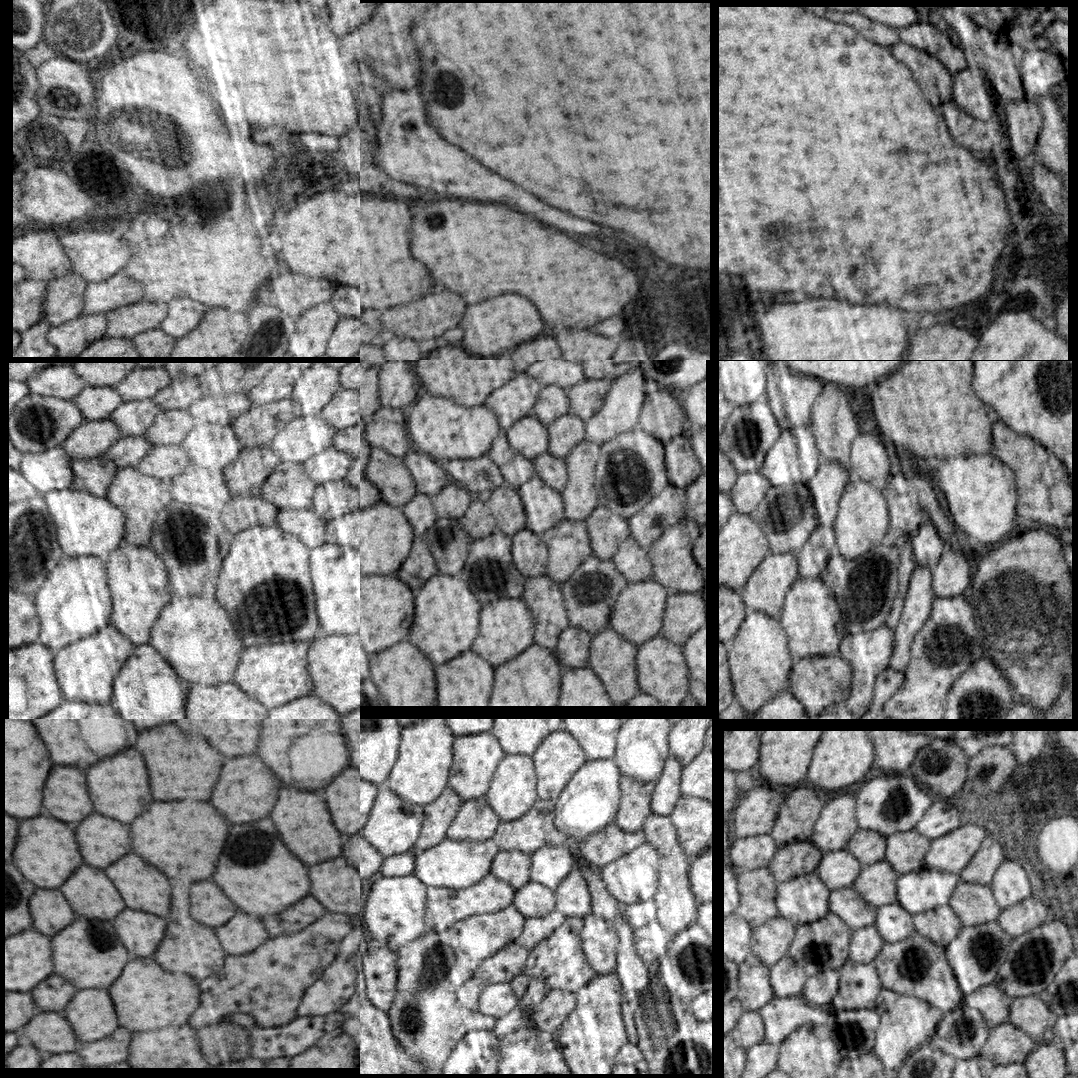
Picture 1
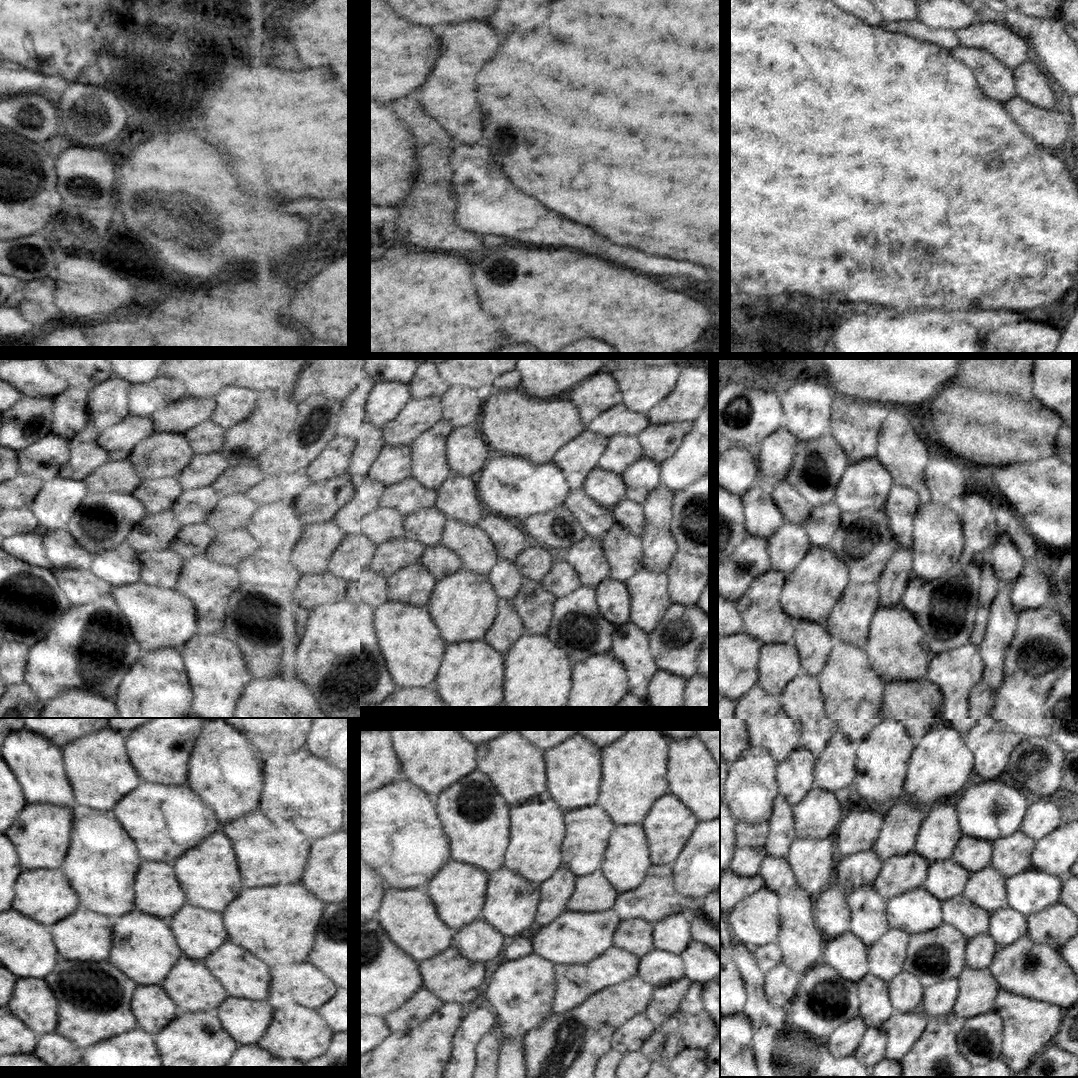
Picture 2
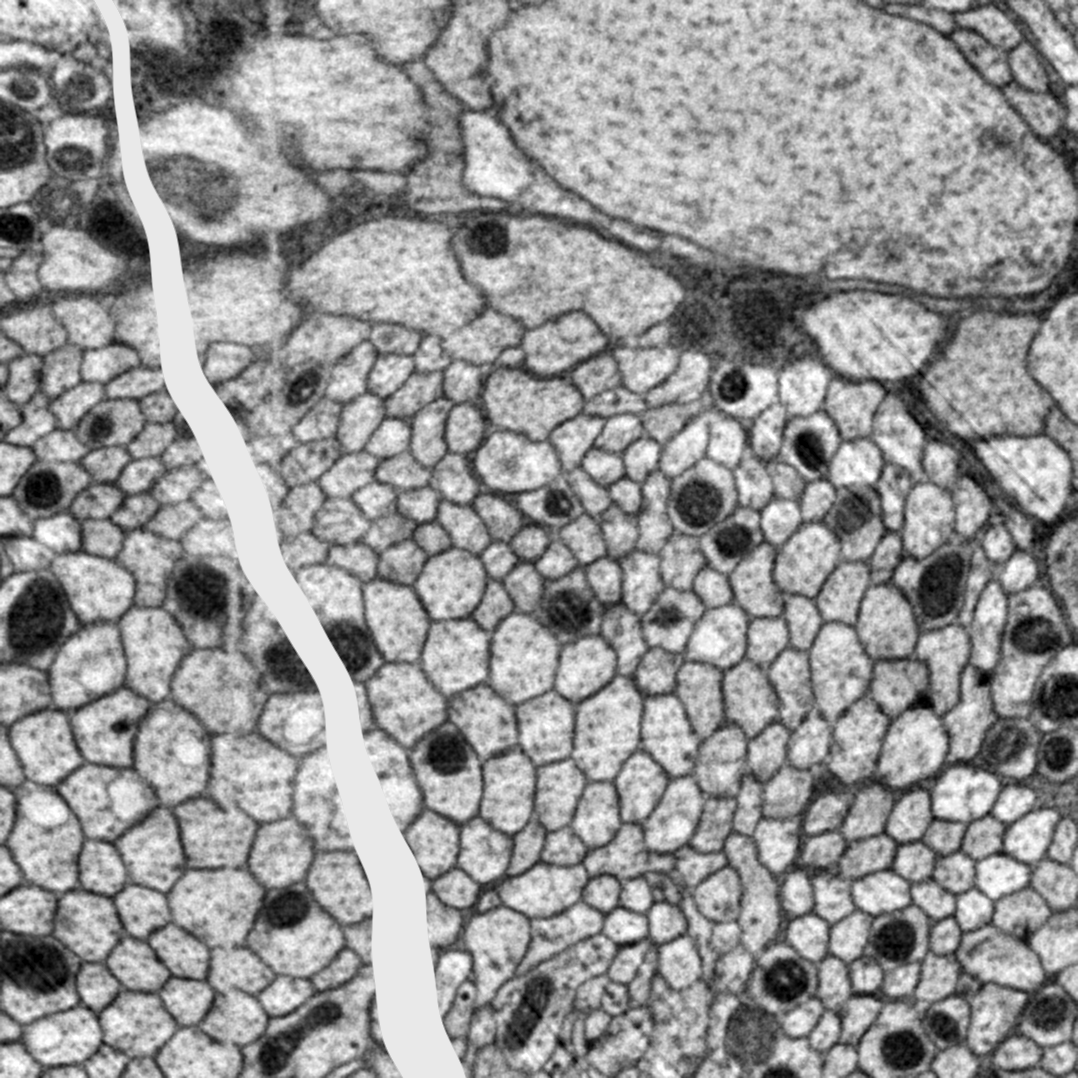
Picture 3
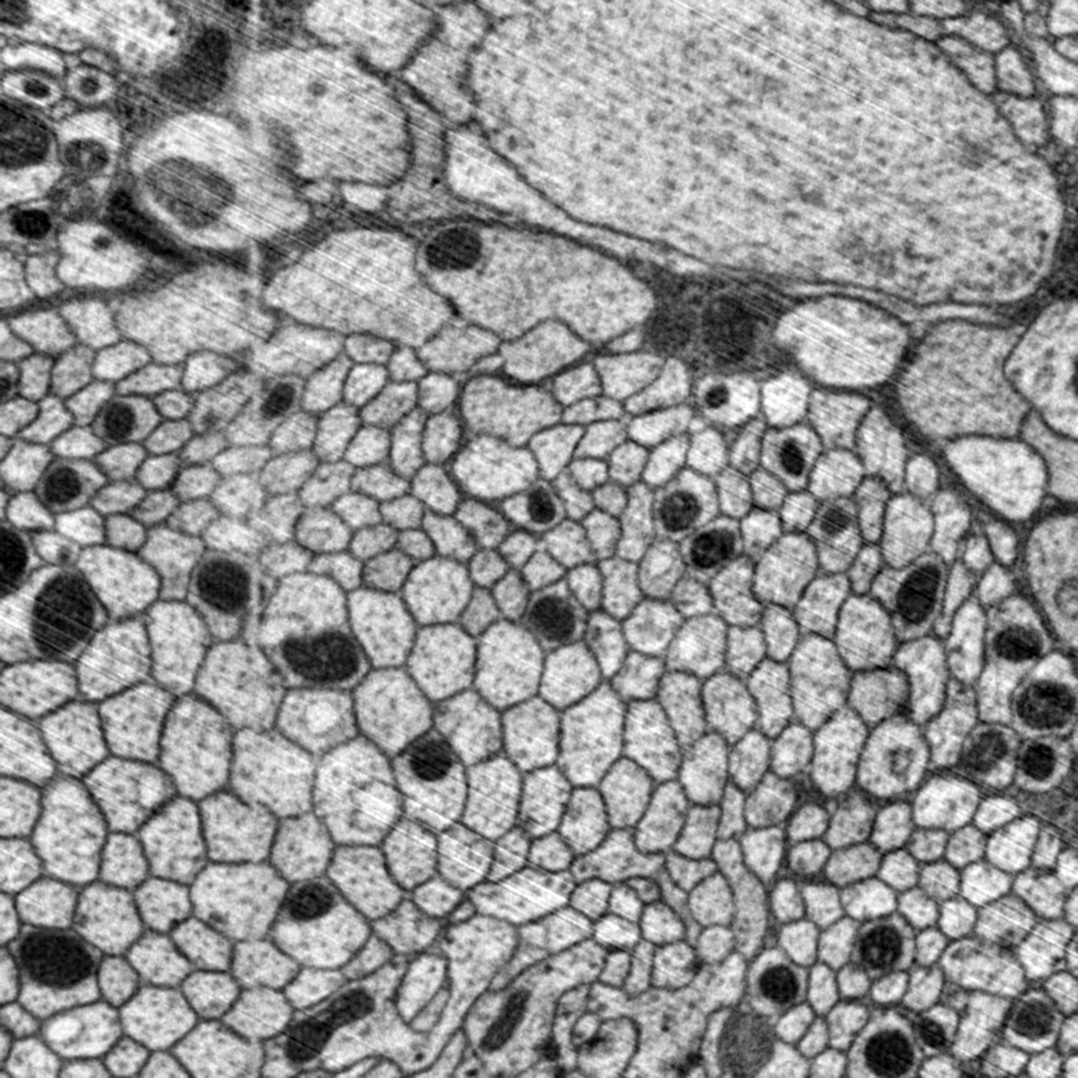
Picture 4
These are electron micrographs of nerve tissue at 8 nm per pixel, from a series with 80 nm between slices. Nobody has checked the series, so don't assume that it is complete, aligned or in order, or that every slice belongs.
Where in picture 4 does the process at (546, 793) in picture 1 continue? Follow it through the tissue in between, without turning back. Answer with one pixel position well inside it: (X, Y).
(628, 790)

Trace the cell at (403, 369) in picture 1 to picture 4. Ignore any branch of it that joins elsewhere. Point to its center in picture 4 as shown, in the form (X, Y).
(442, 439)

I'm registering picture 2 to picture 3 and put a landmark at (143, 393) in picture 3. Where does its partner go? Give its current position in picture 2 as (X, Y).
(187, 427)

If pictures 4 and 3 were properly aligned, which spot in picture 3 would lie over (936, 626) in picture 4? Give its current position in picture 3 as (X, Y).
(955, 620)

